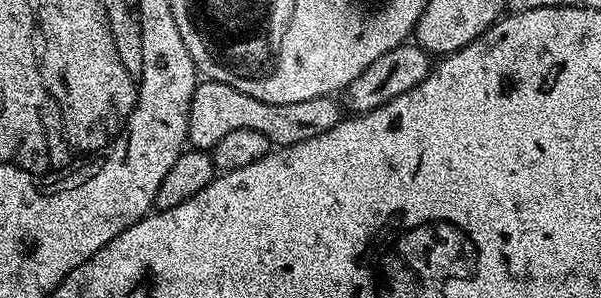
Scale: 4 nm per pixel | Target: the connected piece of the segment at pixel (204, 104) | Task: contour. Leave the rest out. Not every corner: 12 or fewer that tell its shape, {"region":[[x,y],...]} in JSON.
{"region":[[196,83],[187,138],[214,148],[233,130],[296,144],[344,119],[335,96],[261,102]]}

